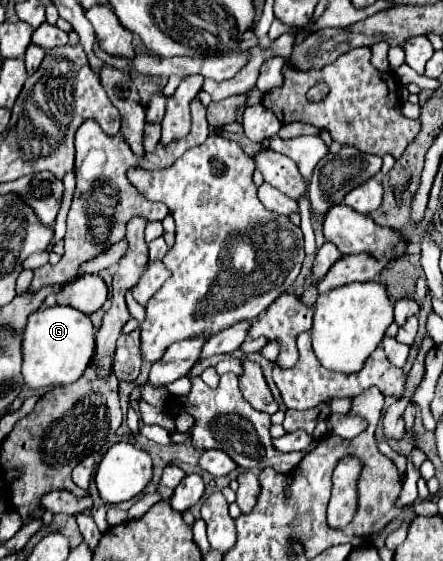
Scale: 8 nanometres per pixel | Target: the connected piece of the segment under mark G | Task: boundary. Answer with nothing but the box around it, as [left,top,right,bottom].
[22,305,94,389]

